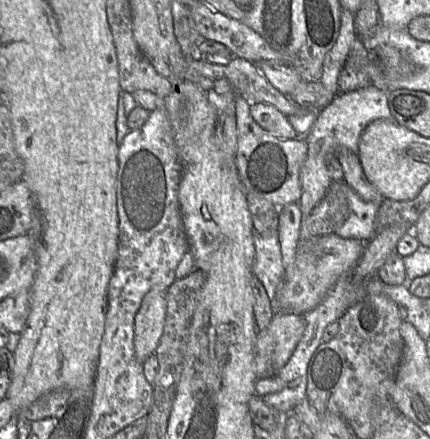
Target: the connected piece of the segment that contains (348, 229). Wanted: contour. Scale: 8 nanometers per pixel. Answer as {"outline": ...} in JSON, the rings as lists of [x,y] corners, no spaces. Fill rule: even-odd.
{"outline":[[[349,186],[345,187],[348,201],[348,215],[335,233],[342,238],[359,239],[368,242],[378,232],[376,216],[380,204],[363,200]]]}

